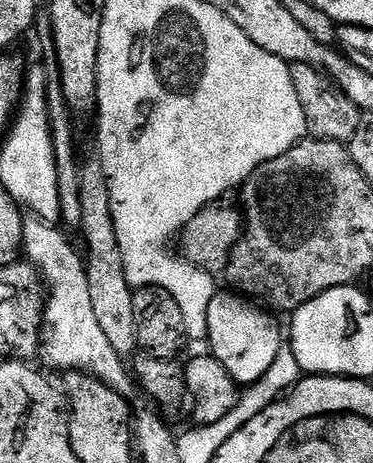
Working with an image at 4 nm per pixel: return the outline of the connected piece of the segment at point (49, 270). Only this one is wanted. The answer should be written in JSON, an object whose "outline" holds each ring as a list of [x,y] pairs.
{"outline":[[[32,215],[25,217],[23,227],[24,256],[28,264],[41,274],[47,286],[45,316],[43,318],[43,357],[53,369],[76,371],[92,375],[108,389],[125,399],[135,390],[135,381],[126,362],[111,347],[107,335],[95,319],[95,306],[91,304],[91,287],[87,287],[87,275],[82,254],[57,230],[56,224],[40,221]]]}

